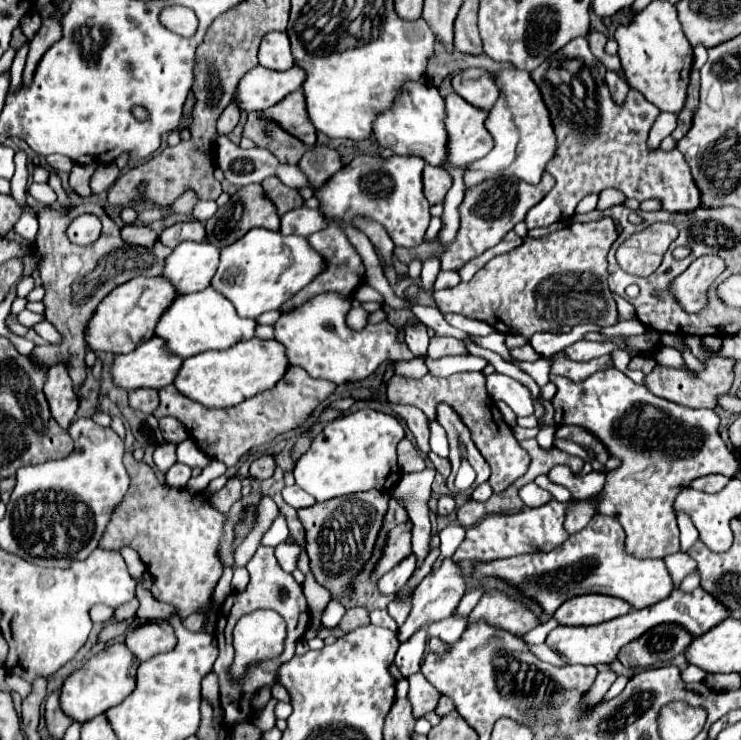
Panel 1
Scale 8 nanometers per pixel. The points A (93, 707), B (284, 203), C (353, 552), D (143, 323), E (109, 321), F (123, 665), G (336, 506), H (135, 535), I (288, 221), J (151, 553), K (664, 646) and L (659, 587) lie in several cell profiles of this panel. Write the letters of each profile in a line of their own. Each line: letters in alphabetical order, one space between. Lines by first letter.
A F
B
C G
D E
H J
I
K
L

